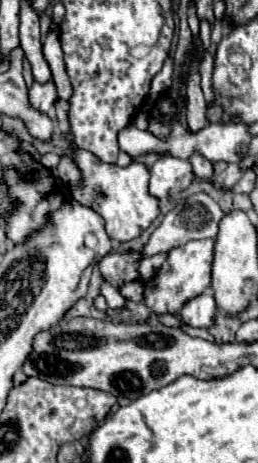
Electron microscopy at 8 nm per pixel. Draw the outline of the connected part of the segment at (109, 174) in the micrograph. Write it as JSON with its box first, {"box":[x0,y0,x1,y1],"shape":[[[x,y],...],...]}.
{"box":[71,147,159,241],"shape":[[[75,147],[73,159],[83,173],[83,185],[75,187],[71,195],[105,219],[105,229],[111,239],[131,241],[139,237],[159,215],[159,201],[149,193],[149,169],[143,163],[133,161],[129,167],[109,165],[97,161],[93,153],[79,147]]]}

